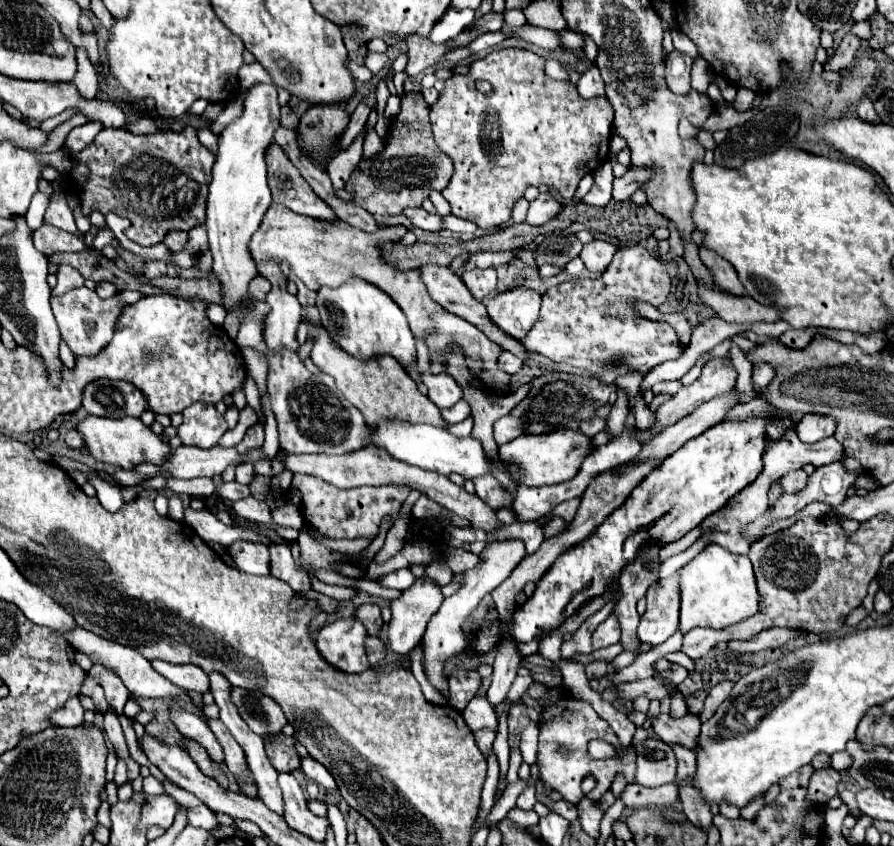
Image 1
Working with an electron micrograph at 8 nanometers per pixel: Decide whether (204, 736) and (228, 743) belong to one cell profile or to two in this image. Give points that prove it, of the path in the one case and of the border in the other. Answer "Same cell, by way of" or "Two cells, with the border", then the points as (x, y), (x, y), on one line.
Two cells, with the border (206, 720), (210, 730), (212, 730), (220, 746), (223, 748), (224, 763)

